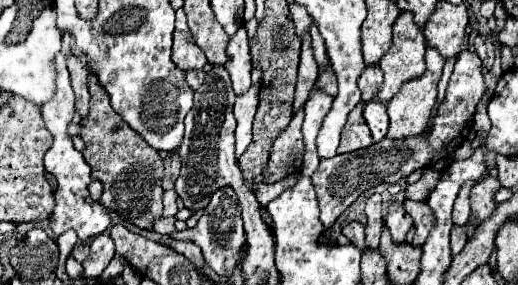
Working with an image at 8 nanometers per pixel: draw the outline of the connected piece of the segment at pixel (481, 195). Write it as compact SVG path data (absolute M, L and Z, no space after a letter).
M489 176L487 182L477 182L473 186L469 200L471 200L471 214L473 214L475 220L483 222L483 220L487 220L493 214L493 210L497 208L495 202L493 202L493 194L499 188L501 188L499 186L499 180L497 178L491 178L491 176Z

